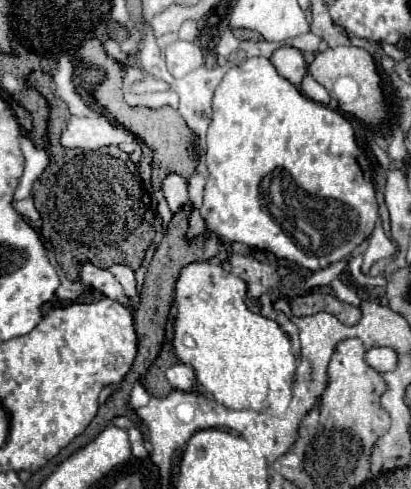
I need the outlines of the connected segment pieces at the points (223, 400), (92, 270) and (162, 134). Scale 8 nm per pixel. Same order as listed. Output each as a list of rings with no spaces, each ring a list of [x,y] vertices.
[[[197,262],[189,264],[181,270],[181,276],[175,286],[175,300],[179,304],[179,312],[175,318],[175,340],[173,348],[181,362],[193,366],[199,384],[215,396],[219,404],[225,408],[241,410],[241,408],[269,408],[275,416],[283,416],[285,408],[291,400],[291,380],[295,376],[295,358],[291,356],[289,338],[279,328],[277,322],[263,318],[259,314],[251,314],[243,302],[247,292],[247,284],[223,270],[219,264]]]
[[[83,264],[81,266],[81,282],[103,292],[107,298],[117,300],[121,304],[129,304],[129,298],[125,298],[125,292],[121,290],[121,284],[117,282],[117,278],[113,278],[113,274],[109,270],[97,268],[93,264]]]
[[[89,38],[83,44],[83,48],[77,52],[77,58],[81,58],[85,64],[91,64],[91,66],[97,66],[97,68],[105,70],[105,80],[93,92],[97,102],[103,104],[123,128],[133,132],[137,138],[141,138],[153,150],[153,166],[151,166],[153,168],[153,186],[159,188],[163,176],[169,174],[169,172],[177,172],[183,178],[189,178],[195,172],[197,162],[187,152],[187,140],[195,142],[195,134],[189,130],[189,126],[185,124],[181,114],[171,106],[151,110],[151,108],[143,108],[143,106],[129,106],[127,102],[123,102],[121,64],[105,54],[105,50],[103,50],[103,46],[101,46],[101,42],[97,38]]]

